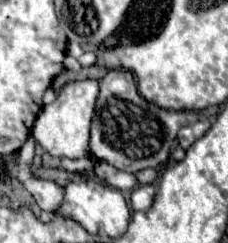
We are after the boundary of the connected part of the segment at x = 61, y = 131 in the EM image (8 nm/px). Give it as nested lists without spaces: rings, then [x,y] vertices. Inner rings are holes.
[[[70,81],[62,87],[58,99],[44,105],[32,127],[32,137],[36,143],[48,151],[52,157],[80,159],[90,155],[90,119],[94,115],[94,103],[98,97],[98,81]]]

